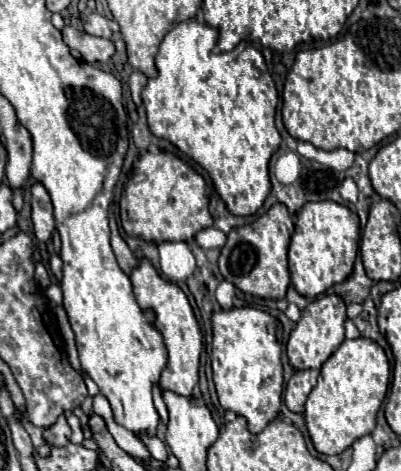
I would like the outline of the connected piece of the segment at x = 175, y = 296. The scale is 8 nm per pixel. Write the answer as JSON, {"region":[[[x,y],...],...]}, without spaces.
{"region":[[[148,258],[138,260],[138,266],[132,268],[130,280],[134,284],[134,294],[136,294],[138,304],[142,308],[152,308],[156,312],[156,328],[162,332],[164,342],[166,342],[168,364],[162,370],[160,388],[174,390],[182,396],[192,396],[194,386],[198,384],[198,358],[202,350],[202,332],[186,294],[174,282],[164,280]]]}

